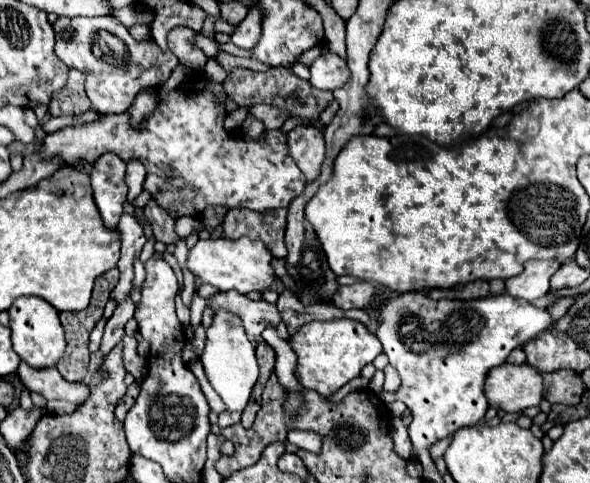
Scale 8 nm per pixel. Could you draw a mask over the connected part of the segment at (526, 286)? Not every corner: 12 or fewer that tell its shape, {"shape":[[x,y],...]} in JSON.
{"shape":[[528,261],[506,293],[534,301],[548,293],[558,261]]}

